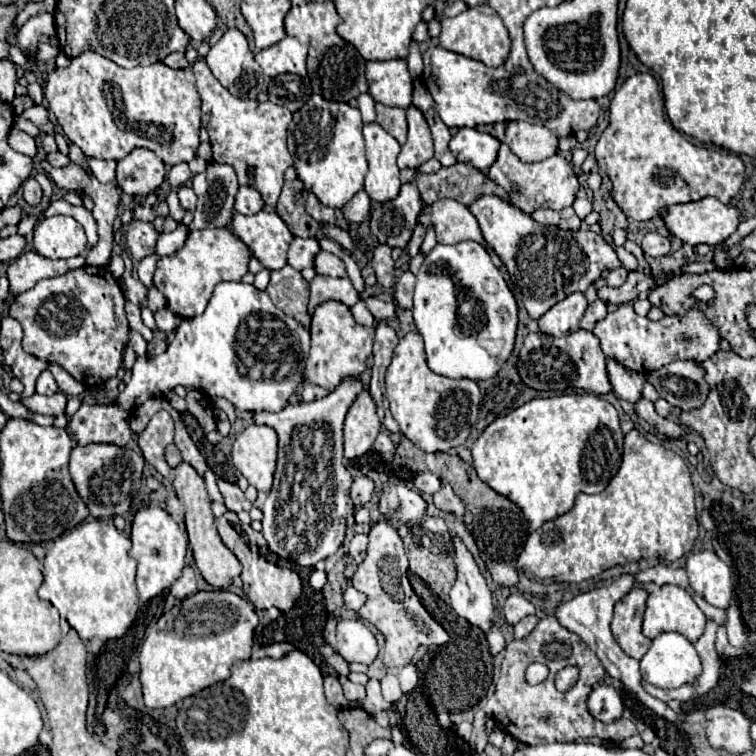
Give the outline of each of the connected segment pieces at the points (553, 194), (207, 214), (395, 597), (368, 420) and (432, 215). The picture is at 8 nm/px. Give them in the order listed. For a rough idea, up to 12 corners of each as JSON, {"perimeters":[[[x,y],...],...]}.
{"perimeters":[[[506,144],[488,176],[522,212],[572,206],[580,184],[554,154],[526,164]],[[228,164],[192,178],[192,230],[226,228],[238,192]],[[384,518],[350,582],[360,618],[384,636],[384,664],[448,642],[408,582],[408,554]],[[364,390],[346,414],[344,456],[366,454],[382,422]],[[456,200],[426,206],[418,222],[440,244],[484,244],[478,220]]]}

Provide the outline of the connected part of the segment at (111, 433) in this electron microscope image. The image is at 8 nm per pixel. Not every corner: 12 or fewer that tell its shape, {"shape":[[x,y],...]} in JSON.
{"shape":[[120,404],[88,406],[70,418],[80,446],[126,446],[132,430]]}

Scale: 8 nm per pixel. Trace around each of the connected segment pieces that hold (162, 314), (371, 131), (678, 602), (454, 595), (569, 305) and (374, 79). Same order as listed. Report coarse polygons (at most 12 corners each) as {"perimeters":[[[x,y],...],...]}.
{"perimeters":[[[168,308],[154,312],[156,326],[172,332],[180,324],[180,316]],[[376,122],[364,126],[370,200],[400,192],[400,144]],[[680,586],[650,592],[644,636],[678,632],[696,642],[704,612]],[[458,538],[458,578],[450,590],[458,616],[488,634],[496,620],[492,592]],[[582,292],[554,304],[538,326],[544,334],[564,336],[580,328],[588,308]],[[404,58],[368,62],[376,102],[404,110],[412,78]]]}

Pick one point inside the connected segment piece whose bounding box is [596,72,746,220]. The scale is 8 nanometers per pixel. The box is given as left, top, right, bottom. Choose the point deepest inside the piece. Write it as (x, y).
(651, 165)

